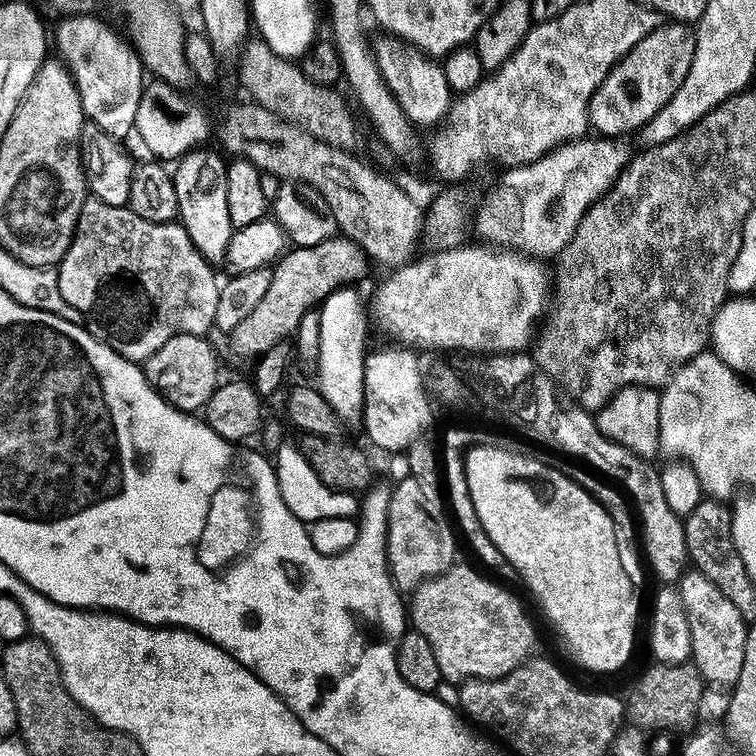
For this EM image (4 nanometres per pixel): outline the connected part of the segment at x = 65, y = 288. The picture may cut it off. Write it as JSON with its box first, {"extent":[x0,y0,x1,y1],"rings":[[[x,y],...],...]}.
{"extent":[56,198,221,362],"rings":[[[89,198],[84,201],[82,210],[78,214],[78,222],[72,235],[72,241],[64,257],[60,259],[60,263],[56,268],[56,277],[58,278],[58,290],[62,294],[62,298],[66,298],[66,302],[70,306],[74,306],[77,317],[83,321],[92,337],[101,340],[118,354],[122,354],[122,358],[143,362],[150,358],[150,354],[154,354],[154,350],[160,349],[165,342],[170,342],[170,338],[174,338],[178,334],[202,336],[213,331],[216,315],[218,314],[218,298],[220,297],[221,285],[221,281],[216,280],[216,272],[217,269],[209,264],[206,258],[202,258],[202,254],[198,254],[198,250],[194,246],[194,242],[190,242],[183,224],[179,222],[169,224],[148,222],[132,212],[128,206],[119,208],[118,206],[110,206],[101,200]]]}

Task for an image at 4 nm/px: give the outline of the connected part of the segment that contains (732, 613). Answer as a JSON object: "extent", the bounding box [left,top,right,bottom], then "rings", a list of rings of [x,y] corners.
{"extent":[678,570,749,686],"rings":[[[695,570],[685,571],[678,581],[678,591],[690,622],[692,659],[705,681],[712,686],[734,686],[742,674],[742,661],[746,655],[746,634],[749,621],[738,614],[738,609],[706,578]]]}

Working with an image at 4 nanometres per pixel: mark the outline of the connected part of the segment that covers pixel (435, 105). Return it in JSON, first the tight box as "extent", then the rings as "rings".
{"extent":[375,34,454,125],"rings":[[[391,34],[381,35],[380,41],[375,41],[376,64],[384,76],[386,86],[394,94],[394,98],[402,106],[413,125],[432,124],[443,121],[448,115],[448,109],[454,99],[453,93],[446,82],[443,67],[433,57],[415,48]]]}

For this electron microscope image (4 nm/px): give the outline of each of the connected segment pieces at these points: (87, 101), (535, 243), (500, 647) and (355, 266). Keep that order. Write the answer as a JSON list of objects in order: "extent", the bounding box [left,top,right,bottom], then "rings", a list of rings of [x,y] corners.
[{"extent":[56,14,145,118],"rings":[[[95,14],[61,19],[56,28],[59,55],[68,65],[68,72],[76,84],[85,117],[116,116],[119,112],[125,112],[128,118],[135,117],[144,93],[145,67],[133,45],[114,29],[107,28],[99,18]]]},{"extent":[474,138,630,258],"rings":[[[581,138],[570,144],[559,144],[554,151],[531,160],[529,164],[517,164],[503,169],[500,181],[492,188],[492,193],[474,208],[474,232],[481,241],[492,246],[503,246],[537,258],[555,258],[574,238],[578,222],[586,210],[599,196],[612,189],[612,183],[620,177],[620,171],[628,164],[630,151],[624,142],[612,138]]]},{"extent":[410,563,536,686],"rings":[[[453,563],[441,576],[431,576],[423,580],[410,596],[410,624],[415,631],[423,634],[426,642],[438,658],[438,670],[445,681],[453,686],[465,680],[493,680],[510,674],[518,665],[533,655],[536,632],[532,620],[524,613],[524,608],[503,588],[492,580],[487,580],[480,572],[475,572],[468,564]]]},{"extent":[230,234,370,358],"rings":[[[337,234],[318,246],[292,246],[271,265],[272,277],[266,294],[254,306],[254,311],[230,334],[232,348],[240,356],[259,358],[270,346],[289,339],[296,332],[300,319],[309,309],[323,304],[329,294],[338,288],[355,285],[368,272],[370,261],[363,249],[343,234]]]}]

